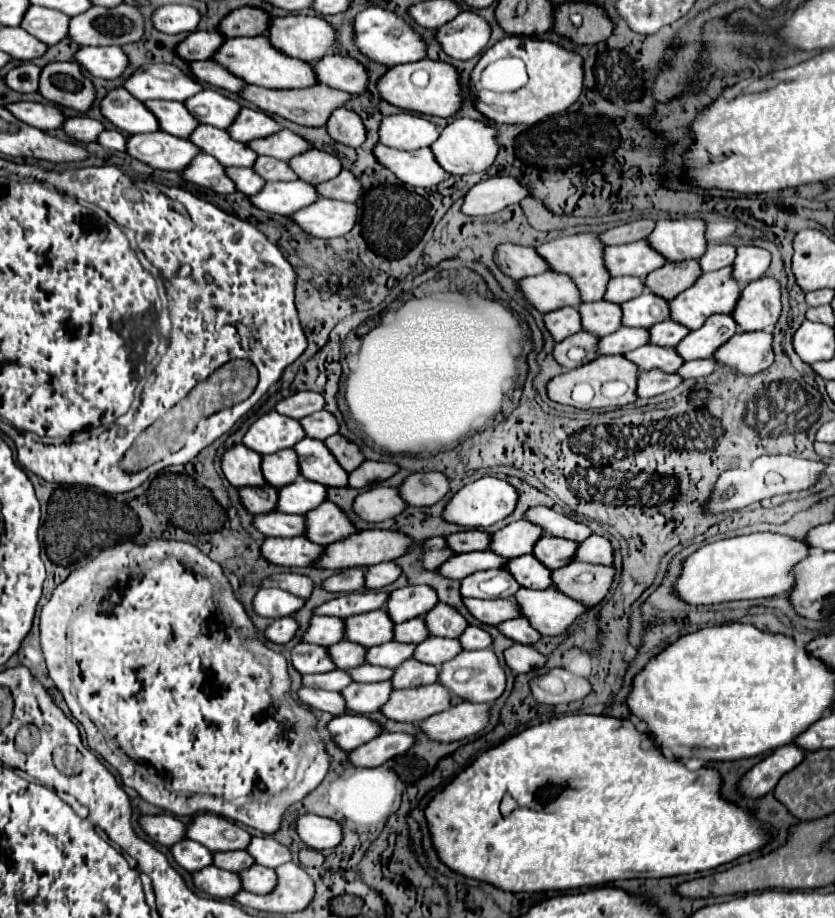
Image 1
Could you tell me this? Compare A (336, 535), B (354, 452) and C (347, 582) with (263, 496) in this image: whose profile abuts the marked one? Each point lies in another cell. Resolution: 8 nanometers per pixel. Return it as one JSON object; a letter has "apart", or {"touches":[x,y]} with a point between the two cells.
{"A":"apart","B":"apart","C":"apart"}

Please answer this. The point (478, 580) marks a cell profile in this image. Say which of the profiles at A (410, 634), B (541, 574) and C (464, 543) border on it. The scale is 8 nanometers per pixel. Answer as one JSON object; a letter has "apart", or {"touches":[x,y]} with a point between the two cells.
{"A":"apart","B":{"touches":[513,576]},"C":"apart"}

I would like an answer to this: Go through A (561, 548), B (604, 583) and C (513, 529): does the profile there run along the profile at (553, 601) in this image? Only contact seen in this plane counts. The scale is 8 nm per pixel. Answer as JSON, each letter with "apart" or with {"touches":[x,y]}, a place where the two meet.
{"A":"apart","B":{"touches":[571,597]},"C":"apart"}

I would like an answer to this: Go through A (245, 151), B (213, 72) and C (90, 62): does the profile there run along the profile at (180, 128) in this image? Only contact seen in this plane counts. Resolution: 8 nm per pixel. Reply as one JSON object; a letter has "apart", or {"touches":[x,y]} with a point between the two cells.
{"A":{"touches":[193,130]},"B":"apart","C":"apart"}

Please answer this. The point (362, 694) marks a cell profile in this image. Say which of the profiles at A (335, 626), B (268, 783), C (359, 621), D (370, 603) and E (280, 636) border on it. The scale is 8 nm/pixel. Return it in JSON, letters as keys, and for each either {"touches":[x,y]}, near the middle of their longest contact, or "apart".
{"A":"apart","B":"apart","C":"apart","D":"apart","E":"apart"}

